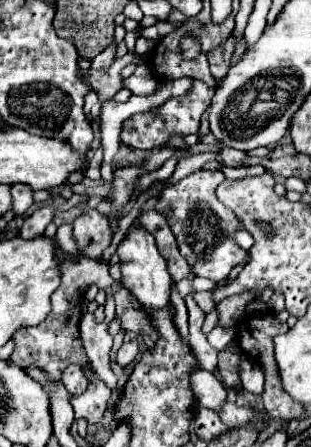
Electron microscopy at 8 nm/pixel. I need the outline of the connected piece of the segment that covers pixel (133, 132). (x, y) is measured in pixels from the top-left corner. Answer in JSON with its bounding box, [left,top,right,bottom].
[120,80,212,150]

